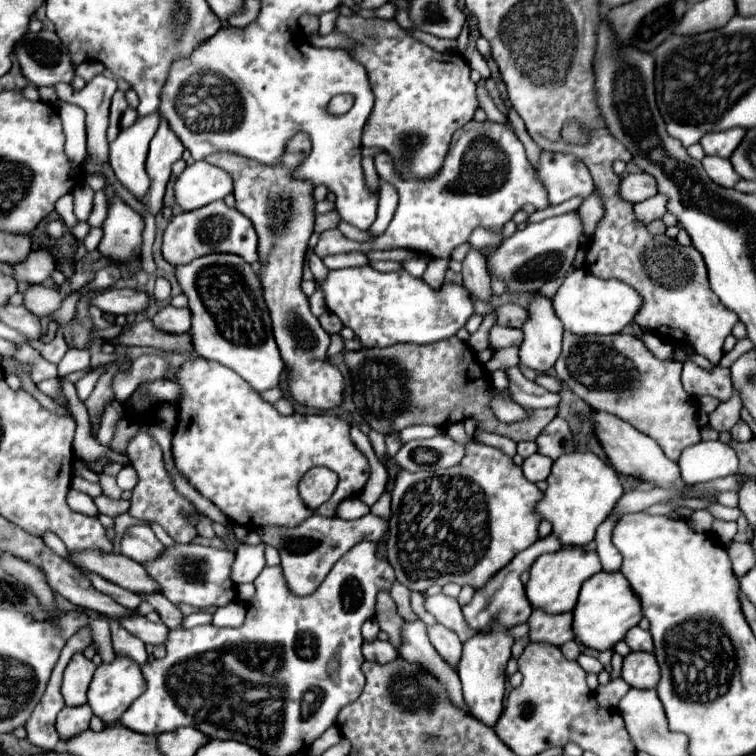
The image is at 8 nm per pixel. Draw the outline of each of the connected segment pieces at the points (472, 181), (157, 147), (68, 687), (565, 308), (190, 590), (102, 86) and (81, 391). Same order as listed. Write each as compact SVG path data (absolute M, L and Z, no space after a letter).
M473 120L457 130L443 168L431 180L403 180L401 176L395 176L395 168L391 168L391 156L375 156L375 168L379 176L395 184L399 192L399 206L389 228L385 234L365 244L345 238L337 228L325 230L319 236L315 254L323 258L329 256L327 252L367 254L369 250L407 248L417 254L429 254L431 258L449 258L453 248L469 240L473 228L483 226L501 230L503 224L509 222L513 214L525 204L533 204L539 210L549 208L551 204L547 200L547 190L543 184L539 184L539 180L535 180L535 170L525 156L521 140L507 126L493 124L491 128L483 128L487 124L489 122L479 124Z
M161 118L159 130L151 140L149 158L147 158L147 174L151 178L151 188L141 200L151 208L153 214L157 214L163 206L163 194L171 176L171 166L183 156L183 150L185 148L181 140L175 136L175 132L171 132L167 120Z
M81 652L71 658L71 662L65 668L63 686L61 686L61 694L67 706L79 706L87 702L85 694L93 678L93 672L95 672L95 664L87 660Z
M575 268L569 272L553 296L553 308L559 320L563 322L565 330L571 330L575 334L619 334L627 324L633 322L635 312L639 312L643 304L643 298L635 288L629 288L623 280L603 280L597 276L591 276L587 268Z
M173 544L165 548L155 560L143 562L145 572L159 584L159 592L173 604L189 604L193 608L219 608L237 600L237 588L231 580L231 564L235 554L231 550L217 550L199 544Z
M101 74L101 76L95 76L93 82L89 82L83 90L73 90L73 86L69 84L59 83L55 86L59 98L63 102L69 102L69 104L75 104L75 106L81 106L87 114L87 154L89 154L89 162L83 164L85 172L87 174L99 174L99 176L105 176L103 174L103 164L109 160L107 156L107 148L109 148L109 142L107 142L107 126L109 126L109 104L111 104L111 96L115 94L117 90L117 82L115 78L107 76L107 74Z
M105 364L102 365L101 368L97 368L97 370L91 370L91 372L89 372L89 374L85 374L79 382L75 382L77 396L79 396L79 400L81 400L81 402L85 402L85 400L87 400L87 396L93 392L97 378L107 370L107 366L109 365Z

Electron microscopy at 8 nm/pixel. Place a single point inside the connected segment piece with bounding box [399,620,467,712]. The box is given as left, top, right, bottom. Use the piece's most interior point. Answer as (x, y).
(416, 647)

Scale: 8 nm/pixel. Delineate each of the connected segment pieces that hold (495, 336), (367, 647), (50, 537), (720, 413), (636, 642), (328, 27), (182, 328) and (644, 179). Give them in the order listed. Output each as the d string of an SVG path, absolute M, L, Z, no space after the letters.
M493 326L489 332L489 344L493 348L507 348L507 346L519 346L523 342L523 332L517 328L505 328L505 326Z
M373 640L373 642L363 642L363 656L365 656L365 660L387 664L393 658L397 658L397 650L393 648L391 642Z
M45 532L41 538L43 538L43 542L45 542L55 554L67 558L67 548L65 548L65 544L59 540L59 536L55 536L53 532Z
M733 392L733 398L729 402L721 402L719 408L709 414L709 424L715 430L731 430L739 422L739 410L741 410L741 398L737 392Z
M633 626L627 636L625 642L631 650L643 650L643 652L653 652L653 638L647 630L641 630L639 626Z
M331 10L331 12L325 12L319 16L321 20L321 28L319 28L319 34L329 34L333 28L335 28L335 18L337 18L337 10Z
M165 306L165 308L161 308L151 318L151 322L155 322L155 328L159 328L161 332L167 332L167 334L183 334L191 326L191 312L189 312L189 308Z
M637 172L637 174L627 174L621 184L619 184L619 194L623 200L637 204L643 202L651 196L657 194L657 184L655 178L645 174L645 172Z

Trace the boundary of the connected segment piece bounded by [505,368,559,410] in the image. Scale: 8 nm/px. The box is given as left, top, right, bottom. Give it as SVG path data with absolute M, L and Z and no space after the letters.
M505 368L505 374L509 378L507 392L513 402L527 410L537 410L537 408L551 408L559 404L559 394L553 394L535 382L527 380L519 368Z

